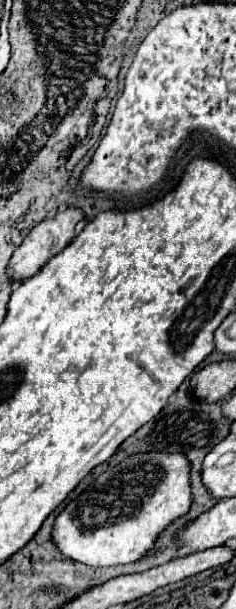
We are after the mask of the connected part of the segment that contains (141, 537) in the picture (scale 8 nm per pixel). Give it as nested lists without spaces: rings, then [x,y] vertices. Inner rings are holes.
[[[138,453],[126,457],[66,505],[54,523],[54,543],[66,557],[92,567],[132,563],[144,557],[158,533],[188,511],[192,503],[188,471],[190,465],[182,455]]]

